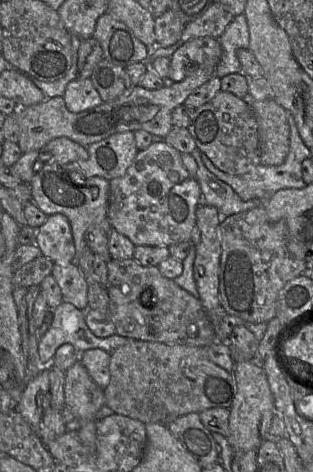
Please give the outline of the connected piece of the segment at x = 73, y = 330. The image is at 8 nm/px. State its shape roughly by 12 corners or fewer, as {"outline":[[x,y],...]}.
{"outline":[[63,301],[38,342],[42,364],[72,344],[80,352],[112,352],[133,339],[97,337],[84,311]]}

